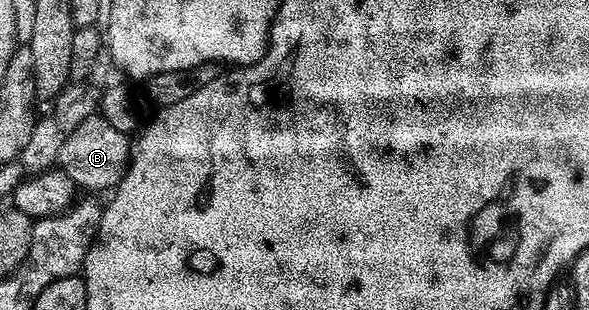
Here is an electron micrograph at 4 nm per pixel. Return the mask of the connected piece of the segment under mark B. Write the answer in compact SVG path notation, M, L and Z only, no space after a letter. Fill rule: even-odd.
M95 113L85 118L65 139L58 154L58 163L77 188L88 189L90 191L87 192L90 193L109 192L117 187L130 168L131 154L131 136L120 129L112 129L112 125L108 125L108 121L100 113Z

